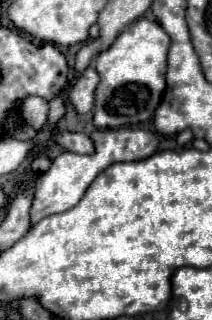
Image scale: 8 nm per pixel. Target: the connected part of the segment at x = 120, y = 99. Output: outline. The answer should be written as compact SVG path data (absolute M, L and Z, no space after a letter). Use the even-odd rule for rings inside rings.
M140 18L126 26L110 48L96 56L96 72L100 82L94 92L94 126L118 128L132 126L152 118L166 88L166 54L170 38L158 22ZM140 88L140 90L124 90Z

